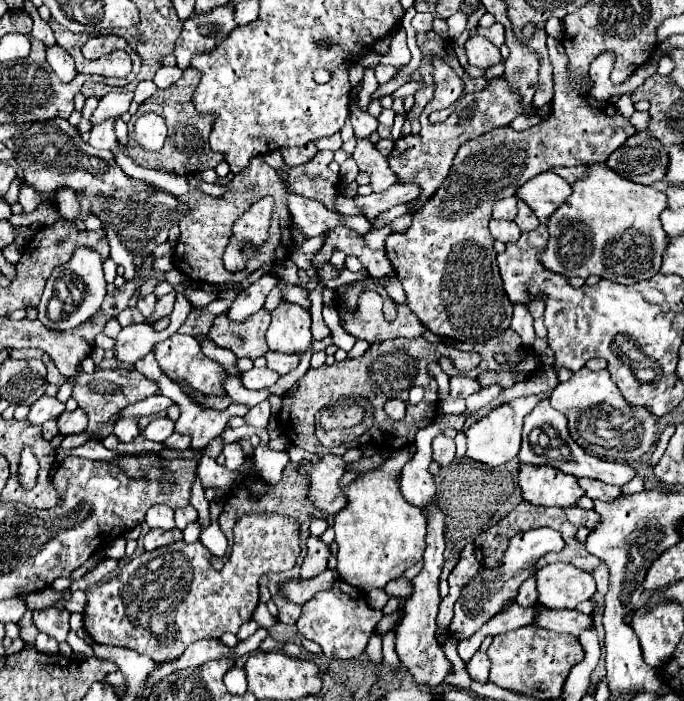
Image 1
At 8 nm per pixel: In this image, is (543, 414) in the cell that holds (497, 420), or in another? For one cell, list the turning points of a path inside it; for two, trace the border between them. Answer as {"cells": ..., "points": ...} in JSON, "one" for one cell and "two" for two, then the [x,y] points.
{"cells":"two","points":[[518,457],[519,450],[521,449],[524,418],[542,402],[544,397]]}

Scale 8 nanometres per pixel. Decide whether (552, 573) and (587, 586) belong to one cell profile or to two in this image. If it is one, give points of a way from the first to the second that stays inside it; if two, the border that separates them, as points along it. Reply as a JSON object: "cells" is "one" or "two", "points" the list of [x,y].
{"cells":"one","points":[[587,583]]}

